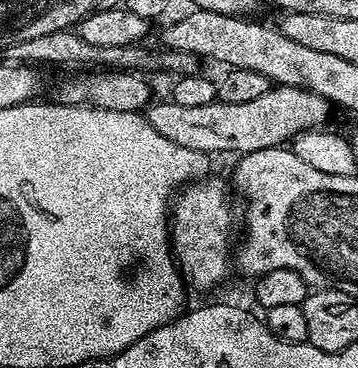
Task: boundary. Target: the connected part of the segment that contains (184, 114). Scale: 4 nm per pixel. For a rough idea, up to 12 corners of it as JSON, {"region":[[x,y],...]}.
{"region":[[274,85],[247,104],[145,118],[174,144],[213,154],[285,146],[326,125],[331,104]]}

